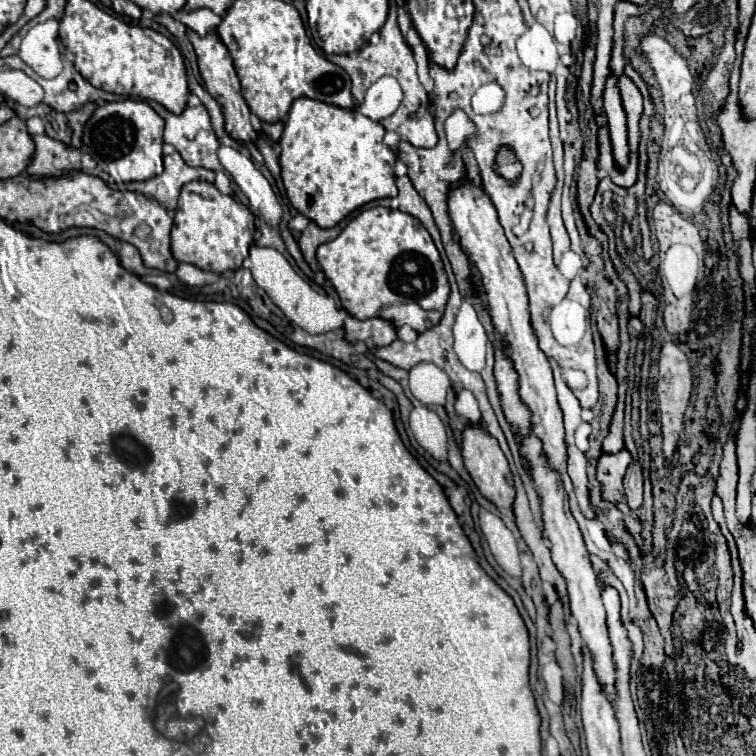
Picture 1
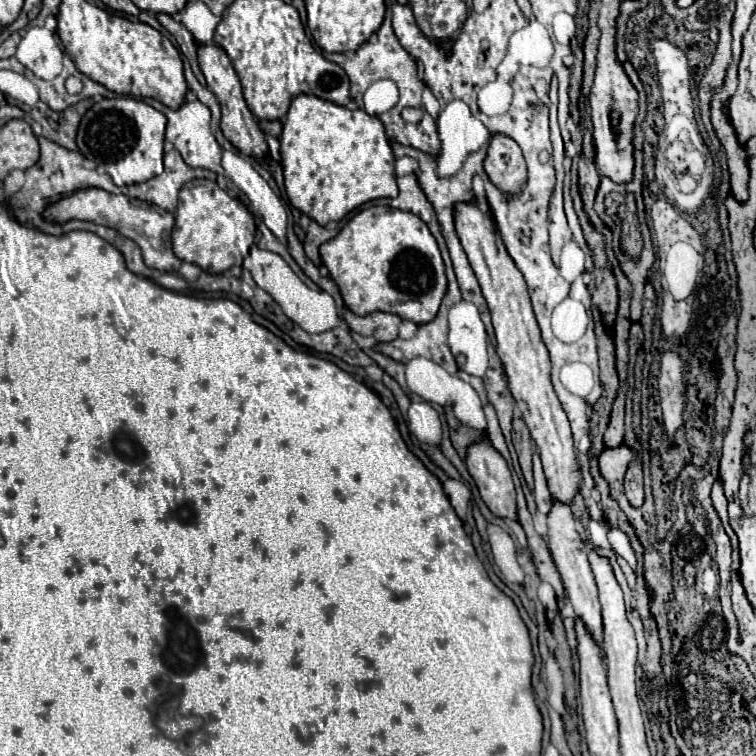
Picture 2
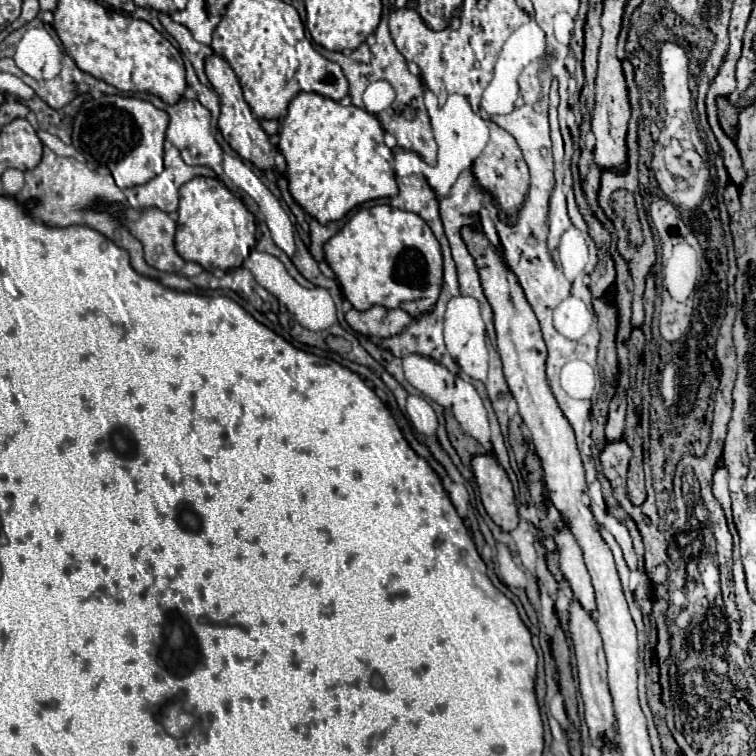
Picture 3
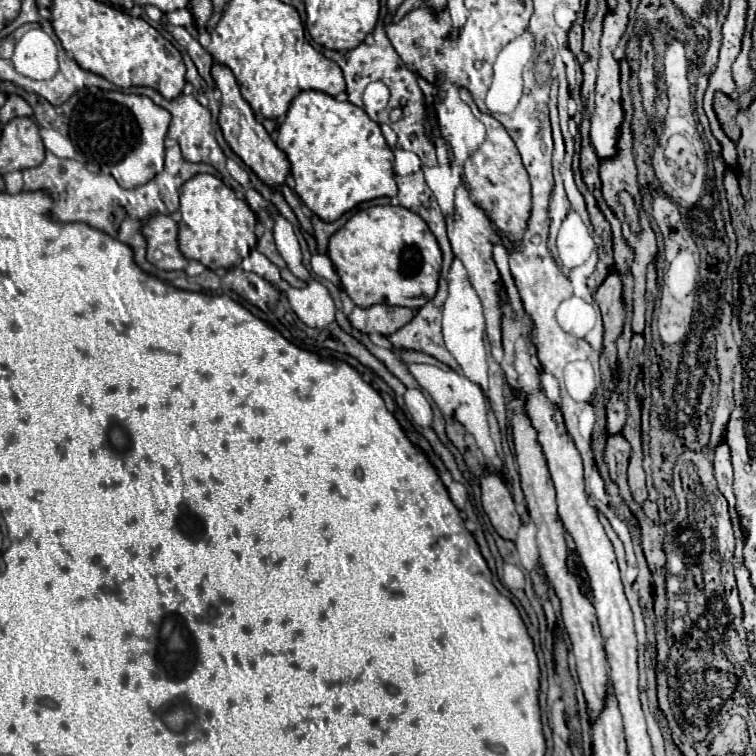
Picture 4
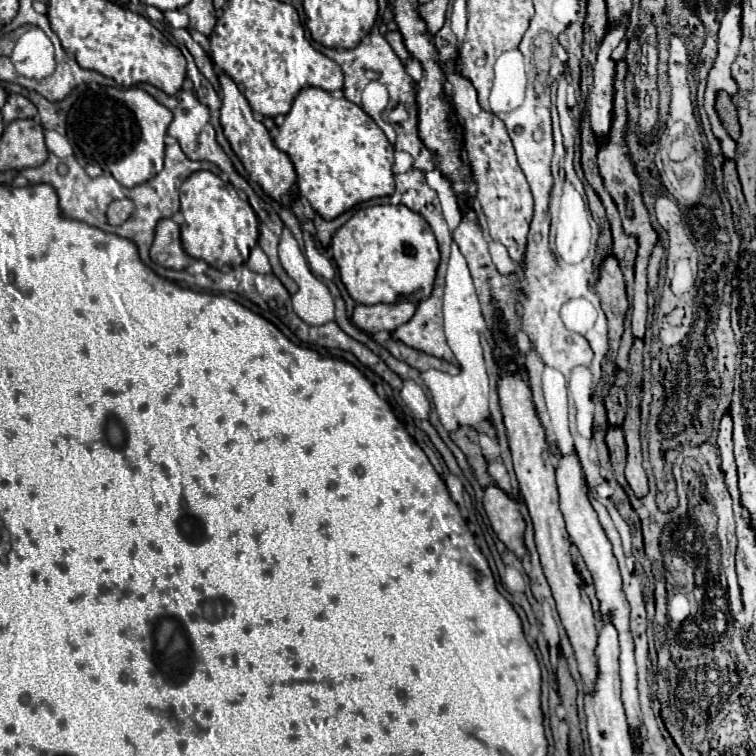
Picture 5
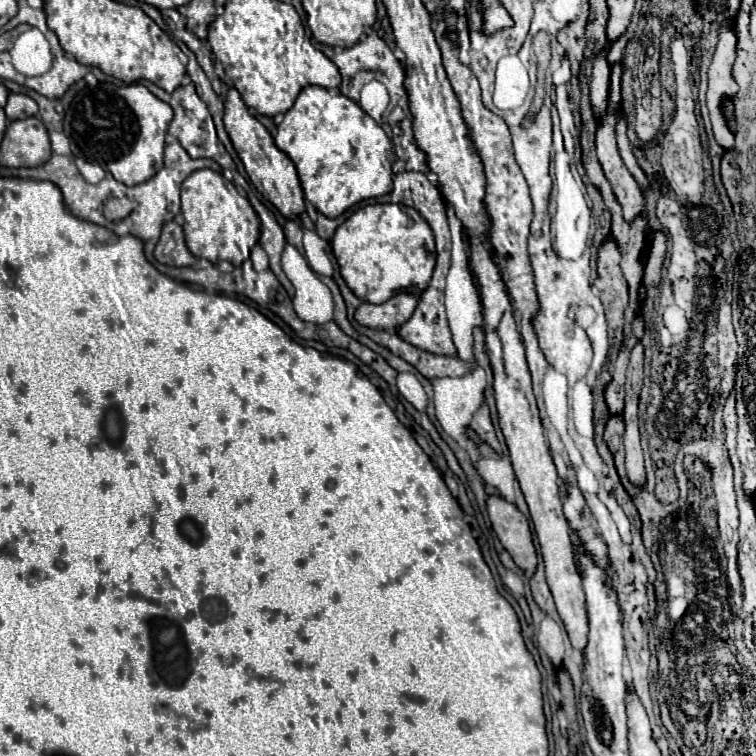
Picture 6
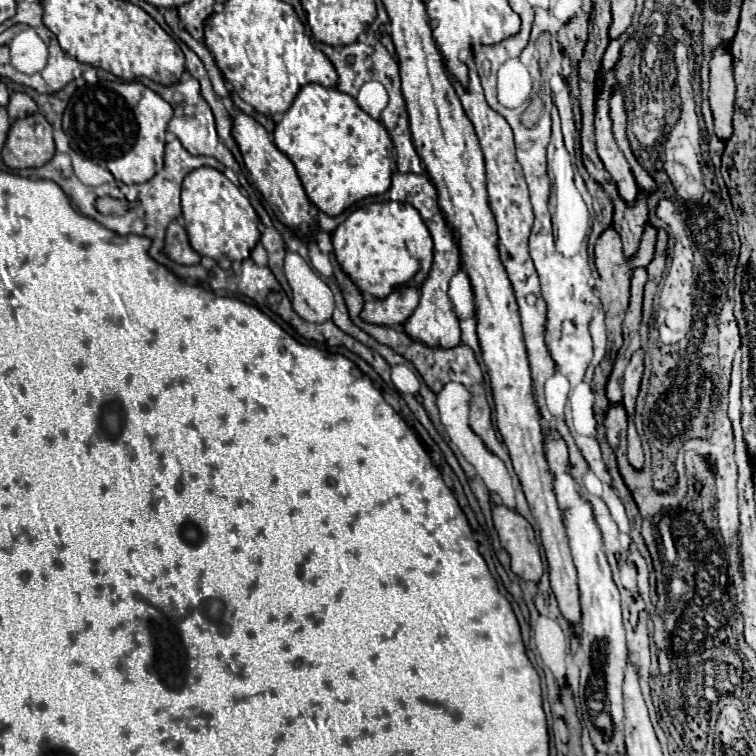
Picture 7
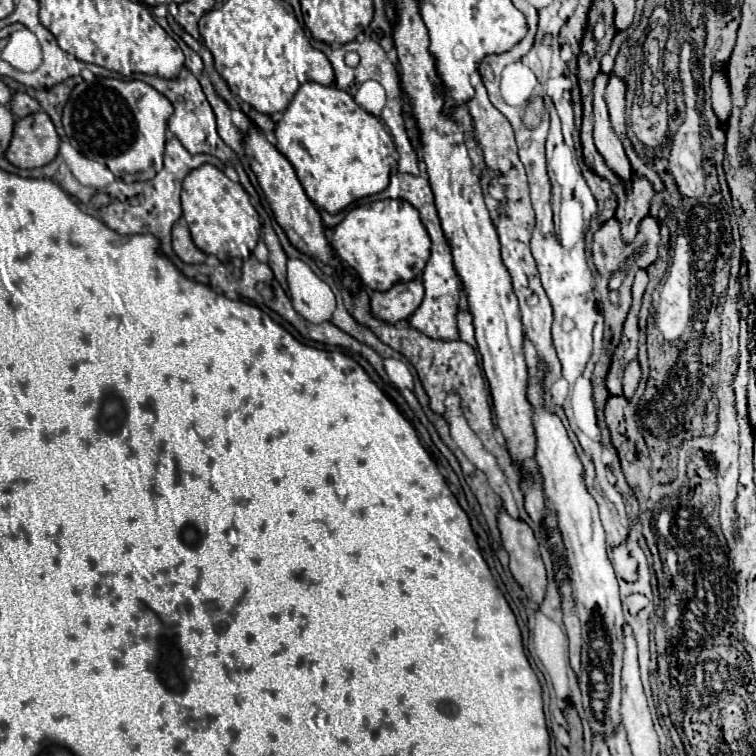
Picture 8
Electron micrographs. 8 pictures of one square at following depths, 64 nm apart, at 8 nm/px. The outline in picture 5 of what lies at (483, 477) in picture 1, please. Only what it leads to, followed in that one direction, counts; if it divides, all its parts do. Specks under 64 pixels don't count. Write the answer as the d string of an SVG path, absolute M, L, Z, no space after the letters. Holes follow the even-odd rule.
M496 484L484 488L484 510L490 518L490 526L496 536L518 556L526 554L524 548L524 530L526 522L516 508L516 502L510 494L506 494Z

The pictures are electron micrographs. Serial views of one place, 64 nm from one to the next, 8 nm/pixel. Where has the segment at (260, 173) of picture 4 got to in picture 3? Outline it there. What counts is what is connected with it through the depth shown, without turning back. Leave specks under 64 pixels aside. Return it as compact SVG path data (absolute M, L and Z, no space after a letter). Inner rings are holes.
M212 54L206 58L204 62L204 70L206 70L206 76L212 84L212 88L218 92L218 98L220 98L220 108L222 108L222 114L220 114L220 120L218 120L218 128L224 136L224 140L248 162L252 162L256 168L260 170L276 170L276 164L274 164L274 148L266 136L266 132L262 130L262 126L258 124L258 120L252 116L252 110L250 106L246 104L244 96L242 96L242 88L240 88L240 82L234 74L234 70L230 68L230 64L218 56L218 54Z

